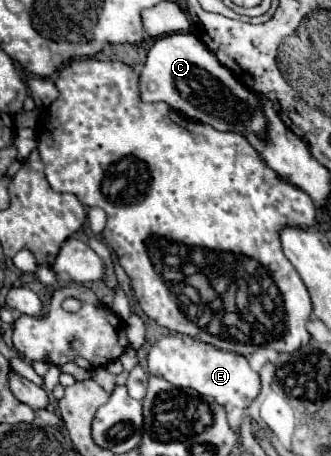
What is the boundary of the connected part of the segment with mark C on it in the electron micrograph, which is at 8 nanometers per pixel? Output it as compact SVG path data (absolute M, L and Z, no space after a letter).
M189 33L159 37L149 49L147 63L141 73L141 99L149 103L165 101L185 117L213 125L219 131L251 131L257 137L265 135L267 119L259 97L243 87L233 73L225 69L195 35Z

